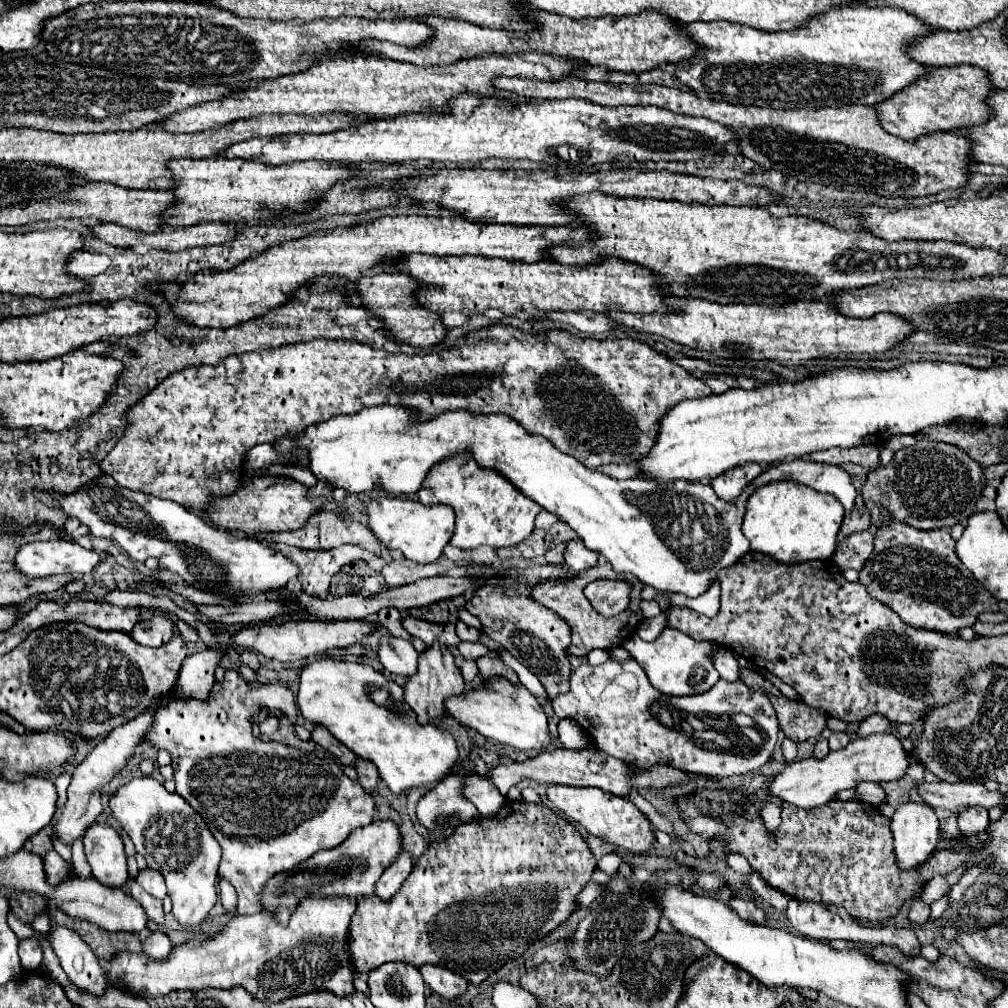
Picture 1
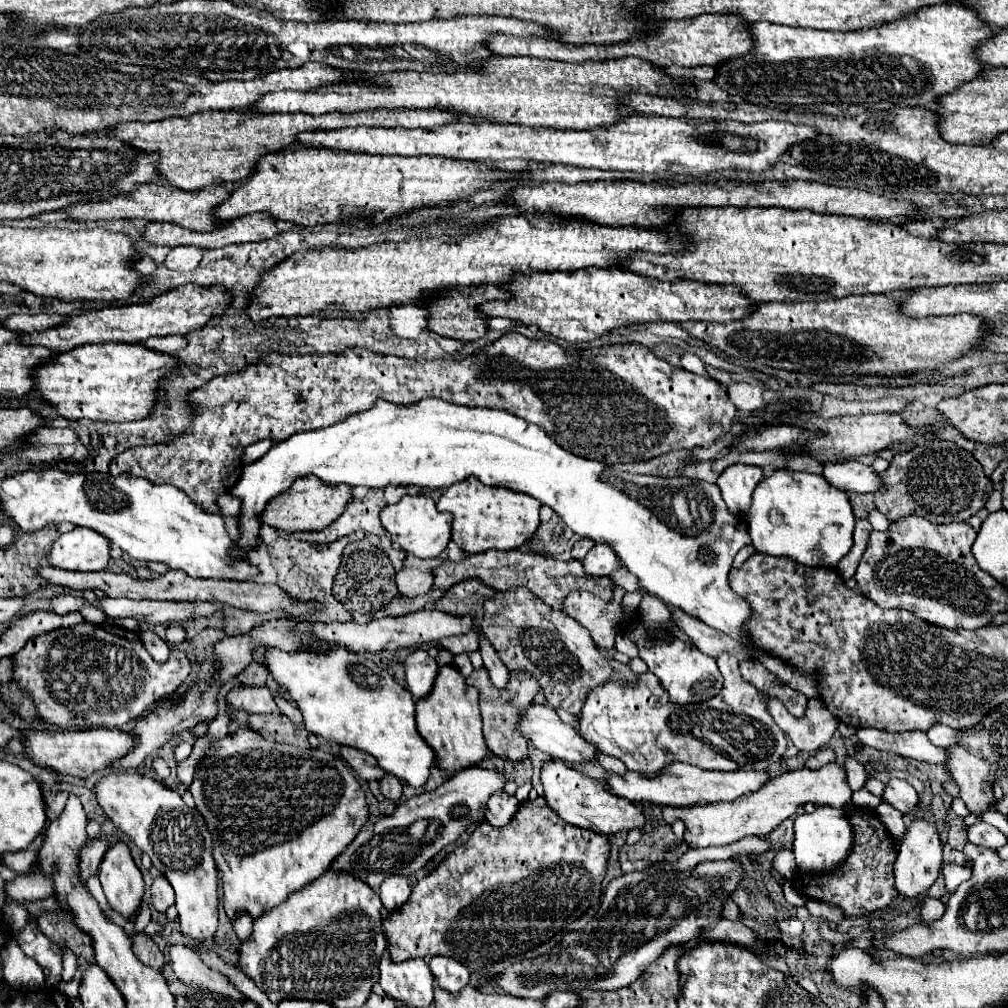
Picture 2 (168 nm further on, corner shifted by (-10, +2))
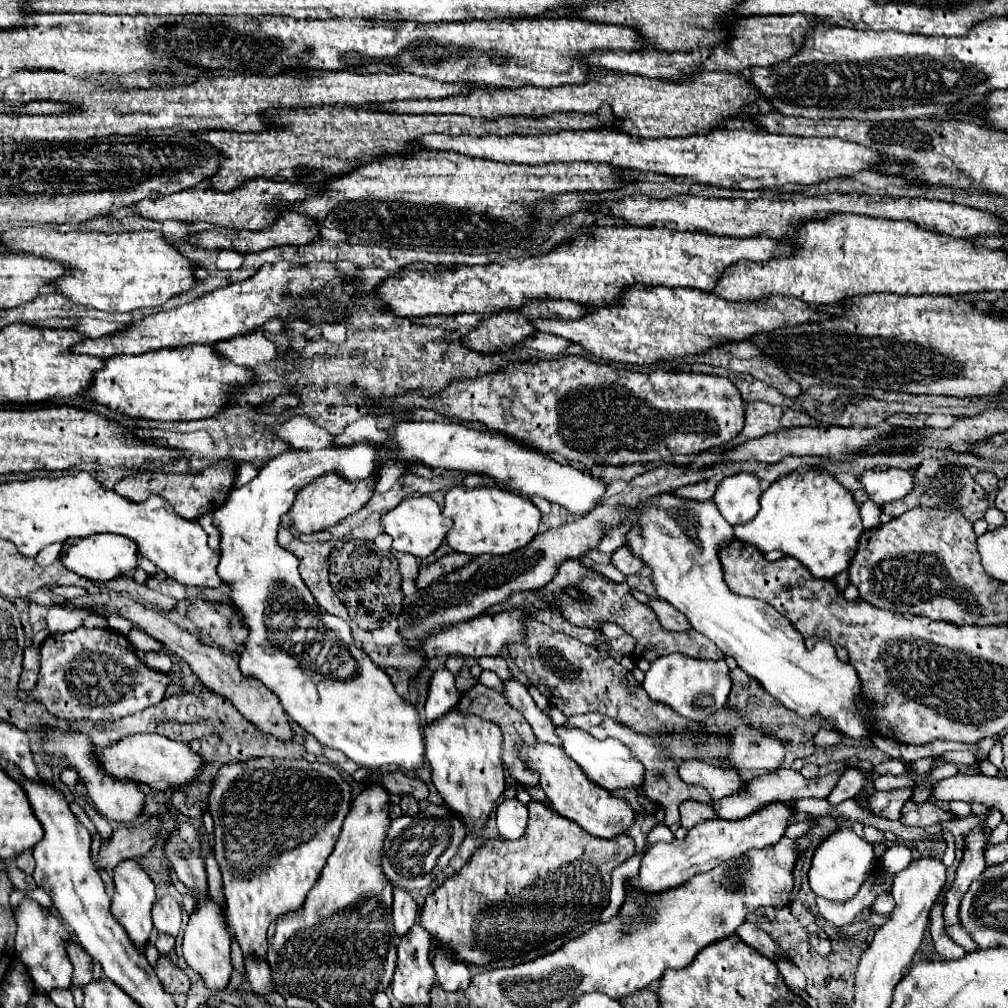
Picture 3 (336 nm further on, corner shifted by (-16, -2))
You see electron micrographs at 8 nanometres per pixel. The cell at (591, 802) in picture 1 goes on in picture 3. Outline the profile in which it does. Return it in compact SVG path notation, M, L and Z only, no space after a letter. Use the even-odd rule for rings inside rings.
M538 742L536 746L524 746L522 744L518 748L518 754L520 754L520 758L524 758L524 762L530 770L538 772L540 786L544 788L552 808L558 814L562 814L564 818L576 822L588 834L608 840L608 838L614 838L614 836L626 832L634 824L636 812L632 810L628 800L614 796L614 794L608 794L608 790L590 782L586 778L586 774L578 768L578 764L572 762L564 754L562 748L556 748L552 744L542 744L542 742Z

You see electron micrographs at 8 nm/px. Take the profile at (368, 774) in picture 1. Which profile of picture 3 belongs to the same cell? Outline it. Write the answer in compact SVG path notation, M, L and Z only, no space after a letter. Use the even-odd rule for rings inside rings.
M410 794L400 796L400 808L402 808L404 814L418 814L420 812L418 800L416 798L410 798Z

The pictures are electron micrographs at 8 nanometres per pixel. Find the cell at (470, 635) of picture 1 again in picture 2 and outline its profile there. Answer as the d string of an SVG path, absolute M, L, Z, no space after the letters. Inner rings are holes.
M480 638L480 646L482 646L480 654L484 658L484 666L490 674L490 680L494 682L496 688L506 688L508 686L508 674L510 674L508 668L502 664L502 660L498 658L494 646L490 646L488 638Z

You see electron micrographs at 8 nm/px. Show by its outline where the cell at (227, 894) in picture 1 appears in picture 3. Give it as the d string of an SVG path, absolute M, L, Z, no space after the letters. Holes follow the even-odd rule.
M244 958L246 964L246 978L252 984L254 992L268 992L268 990L260 990L270 988L272 986L272 978L270 978L270 968L266 962L260 962L260 958Z

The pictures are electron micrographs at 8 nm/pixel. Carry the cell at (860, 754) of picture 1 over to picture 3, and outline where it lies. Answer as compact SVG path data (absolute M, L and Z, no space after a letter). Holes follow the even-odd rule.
M774 802L764 806L762 810L756 810L756 814L750 814L748 818L742 818L740 822L728 822L722 818L704 820L694 828L690 828L684 840L674 840L670 844L666 842L652 844L650 850L642 856L640 876L630 882L644 892L662 892L672 886L678 886L688 878L692 878L694 874L708 872L718 864L728 862L730 858L738 858L746 854L752 848L774 846L784 836L792 816L794 816L794 806L790 802L788 804Z

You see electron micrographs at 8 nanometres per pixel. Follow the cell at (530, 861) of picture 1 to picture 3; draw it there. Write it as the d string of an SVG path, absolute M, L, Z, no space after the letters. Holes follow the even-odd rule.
M530 802L524 836L518 840L486 840L460 872L426 896L418 924L430 932L436 946L448 946L452 958L458 962L474 966L486 966L498 960L528 962L538 954L550 952L552 942L564 938L568 932L580 926L592 926L600 920L602 910L608 906L610 874L632 854L634 840L630 836L620 834L612 840L590 836L574 822L556 814L548 804Z

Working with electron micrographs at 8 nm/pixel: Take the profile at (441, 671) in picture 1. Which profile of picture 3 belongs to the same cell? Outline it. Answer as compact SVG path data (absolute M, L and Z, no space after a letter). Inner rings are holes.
M458 706L452 714L444 714L440 722L424 726L426 760L432 768L432 784L440 792L444 804L464 818L468 832L476 834L484 828L490 810L506 790L504 764L500 758L502 734L494 722L476 718L474 714L460 714Z

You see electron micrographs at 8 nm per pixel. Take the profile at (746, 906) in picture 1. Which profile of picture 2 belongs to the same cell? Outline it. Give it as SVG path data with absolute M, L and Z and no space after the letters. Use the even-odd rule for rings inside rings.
M790 918L790 920L784 920L784 922L778 922L778 928L782 932L782 936L800 936L804 926L800 924L798 918Z

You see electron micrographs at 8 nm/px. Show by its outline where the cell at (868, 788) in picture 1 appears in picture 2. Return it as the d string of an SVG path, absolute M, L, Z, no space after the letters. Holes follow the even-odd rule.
M890 778L886 784L886 792L882 796L886 802L890 802L898 812L910 814L914 806L918 806L918 794L916 790L906 782L898 778Z

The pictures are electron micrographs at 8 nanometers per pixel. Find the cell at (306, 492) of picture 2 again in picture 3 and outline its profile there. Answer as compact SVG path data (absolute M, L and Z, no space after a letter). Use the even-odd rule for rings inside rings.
M326 474L322 478L316 478L312 484L304 486L296 496L294 506L290 508L292 526L302 534L314 534L318 530L336 526L346 516L358 512L370 500L372 490L374 490L374 482L344 482L336 474Z

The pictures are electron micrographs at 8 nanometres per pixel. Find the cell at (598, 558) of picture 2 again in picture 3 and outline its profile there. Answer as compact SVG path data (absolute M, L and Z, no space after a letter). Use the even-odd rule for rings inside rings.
M622 546L620 550L616 550L616 554L612 554L612 564L614 564L622 574L626 574L626 576L638 574L638 572L642 570L642 566L644 566L626 546Z

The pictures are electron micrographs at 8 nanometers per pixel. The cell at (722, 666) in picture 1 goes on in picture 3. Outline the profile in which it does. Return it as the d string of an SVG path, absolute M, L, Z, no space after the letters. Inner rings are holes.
M650 598L650 604L648 604L656 616L660 618L660 624L666 628L666 630L674 630L674 632L682 632L682 630L692 630L688 618L684 618L674 606L670 606L668 602L662 602L658 598Z

